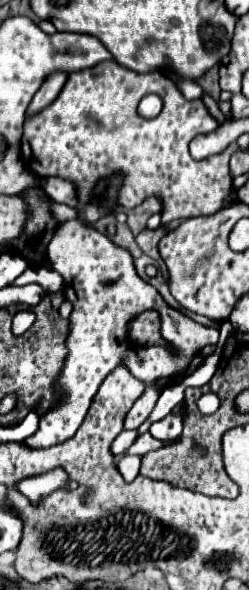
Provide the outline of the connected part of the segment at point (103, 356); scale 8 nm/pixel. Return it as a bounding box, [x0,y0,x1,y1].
[24,220,220,448]

